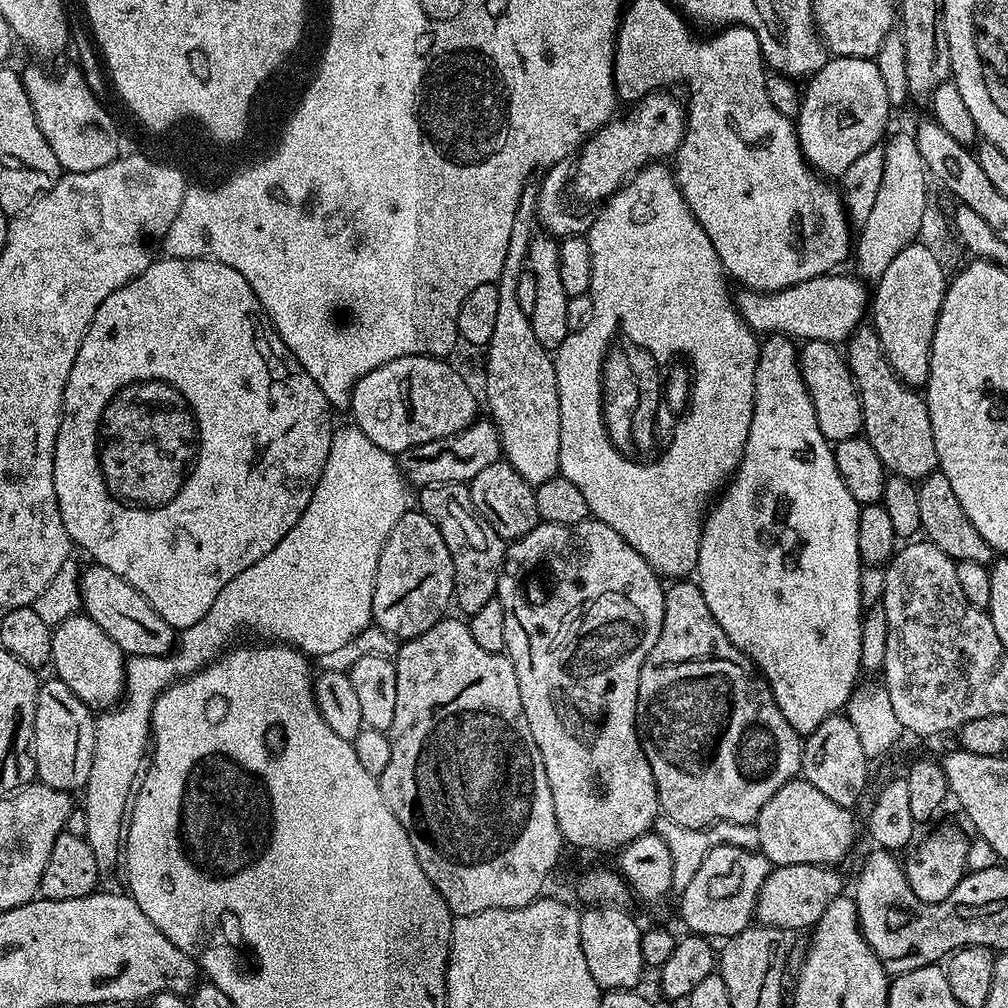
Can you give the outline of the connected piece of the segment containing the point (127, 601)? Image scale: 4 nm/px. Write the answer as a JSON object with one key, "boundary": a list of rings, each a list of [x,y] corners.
{"boundary":[[[93,563],[92,568],[84,568],[79,578],[81,605],[83,611],[129,657],[133,656],[166,656],[173,651],[178,639],[177,633],[162,619],[158,610],[146,602],[146,598],[130,582],[126,582],[114,570],[106,570],[102,565]]]}

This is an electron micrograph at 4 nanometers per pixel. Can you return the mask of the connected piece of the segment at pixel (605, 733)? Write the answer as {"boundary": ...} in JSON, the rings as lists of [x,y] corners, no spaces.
{"boundary":[[[595,518],[570,526],[541,522],[534,530],[530,530],[530,534],[511,541],[504,553],[504,570],[498,578],[496,595],[502,602],[502,610],[506,610],[506,655],[514,666],[514,674],[518,674],[518,694],[522,694],[522,710],[526,714],[530,734],[534,734],[538,754],[542,754],[542,766],[546,766],[546,778],[550,782],[550,794],[554,798],[554,818],[558,818],[558,826],[565,841],[576,848],[620,850],[625,844],[647,833],[653,827],[656,816],[661,814],[660,794],[656,789],[654,774],[636,732],[640,671],[646,662],[646,654],[654,650],[654,642],[658,642],[658,634],[662,634],[666,588],[660,583],[661,577],[648,565],[646,558],[642,558],[642,554],[638,554],[638,550],[634,550],[634,546],[630,546],[630,542],[626,542],[626,538],[618,534],[618,530],[610,530],[610,526]]]}

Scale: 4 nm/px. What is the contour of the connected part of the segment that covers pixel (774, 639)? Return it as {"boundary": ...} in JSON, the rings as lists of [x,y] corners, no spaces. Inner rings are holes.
{"boundary":[[[779,334],[769,335],[765,340],[768,341],[760,344],[760,357],[756,360],[756,393],[752,403],[752,421],[748,431],[752,440],[748,440],[744,472],[738,473],[736,484],[732,484],[728,492],[728,500],[724,500],[720,508],[714,508],[707,513],[700,530],[700,549],[694,576],[702,590],[702,598],[706,598],[706,606],[710,606],[710,614],[714,614],[726,638],[730,638],[730,642],[734,642],[738,650],[748,655],[748,659],[756,665],[763,679],[767,680],[768,685],[772,687],[772,693],[782,714],[786,714],[786,722],[790,722],[790,726],[794,726],[796,732],[807,734],[818,727],[826,717],[837,715],[847,705],[853,688],[858,684],[856,672],[852,668],[857,670],[861,667],[862,604],[844,604],[844,616],[824,616],[824,628],[808,628],[808,588],[840,588],[840,584],[844,584],[844,540],[848,540],[844,532],[852,528],[852,544],[857,544],[856,510],[861,505],[857,504],[850,490],[846,490],[846,482],[842,482],[836,465],[833,445],[824,437],[818,426],[818,418],[812,405],[812,395],[809,394],[808,387],[804,384],[800,373],[797,345],[789,337]],[[808,663],[821,664],[824,668],[804,668]]]}

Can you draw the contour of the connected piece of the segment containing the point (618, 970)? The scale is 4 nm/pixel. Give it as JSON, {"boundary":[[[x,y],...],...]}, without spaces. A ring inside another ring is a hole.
{"boundary":[[[610,904],[588,906],[580,912],[580,937],[582,938],[582,954],[586,954],[586,967],[590,969],[590,978],[602,990],[613,992],[614,990],[635,989],[636,984],[646,973],[646,965],[642,958],[642,931],[641,925],[636,925],[636,920],[630,913],[624,912],[623,907]]]}

